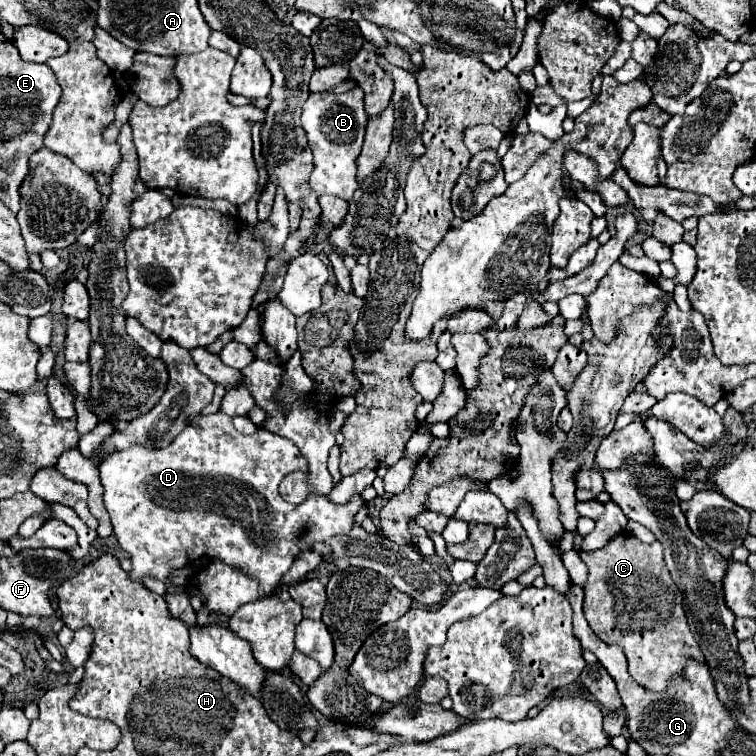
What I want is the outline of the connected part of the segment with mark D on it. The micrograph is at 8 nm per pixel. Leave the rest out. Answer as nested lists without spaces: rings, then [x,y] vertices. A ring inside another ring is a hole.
[[[220,411],[192,419],[168,447],[130,445],[124,451],[108,453],[98,469],[104,487],[104,505],[110,513],[114,533],[132,559],[128,577],[140,583],[144,577],[168,583],[174,571],[208,557],[244,571],[258,581],[262,597],[270,597],[300,553],[308,551],[312,543],[324,543],[330,537],[350,533],[354,515],[366,503],[360,495],[354,495],[346,505],[334,505],[328,495],[310,491],[306,501],[290,505],[280,497],[278,483],[290,471],[306,471],[306,457],[302,457],[290,439],[268,429],[254,435],[240,435],[232,425],[232,417]]]

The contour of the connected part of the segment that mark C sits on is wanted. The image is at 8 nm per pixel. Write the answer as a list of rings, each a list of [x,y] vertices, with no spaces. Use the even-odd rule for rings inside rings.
[[[618,533],[602,549],[580,553],[580,557],[590,571],[588,583],[584,585],[584,615],[598,639],[602,639],[606,645],[622,647],[628,659],[628,671],[636,683],[640,683],[652,693],[662,693],[670,687],[672,679],[682,677],[684,667],[690,659],[704,663],[702,649],[698,647],[686,623],[686,613],[682,609],[682,593],[674,585],[670,571],[666,569],[660,541],[646,545],[628,533]]]

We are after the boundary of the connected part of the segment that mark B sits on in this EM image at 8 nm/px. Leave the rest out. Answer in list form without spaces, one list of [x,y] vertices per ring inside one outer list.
[[[358,85],[346,93],[310,93],[302,107],[302,127],[308,135],[308,145],[314,153],[314,171],[310,175],[310,187],[318,195],[334,195],[350,201],[356,183],[356,157],[360,155],[366,127],[366,111],[362,105],[362,89]]]

